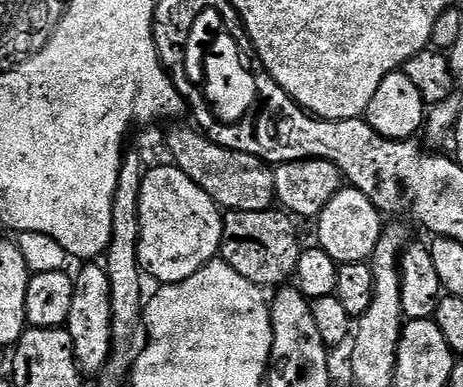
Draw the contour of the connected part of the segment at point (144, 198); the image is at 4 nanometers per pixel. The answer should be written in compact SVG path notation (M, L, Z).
M151 166L140 189L138 263L143 272L162 285L192 277L221 252L223 218L216 201L178 166Z

